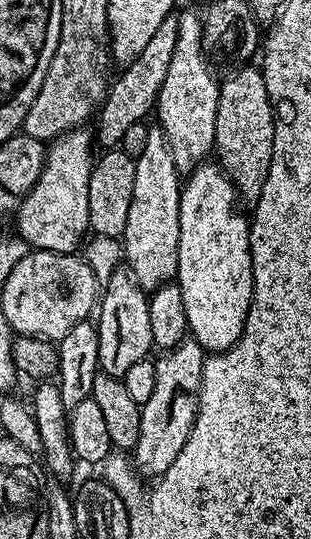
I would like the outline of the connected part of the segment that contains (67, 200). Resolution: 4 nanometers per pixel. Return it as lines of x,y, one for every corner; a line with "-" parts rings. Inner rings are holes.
86,128
72,130
69,134
62,135
47,149
44,172
40,172
40,180
19,201
22,203
18,206
16,234
30,248
72,254
83,245
87,237
90,230
88,180
96,161
92,134
88,131

